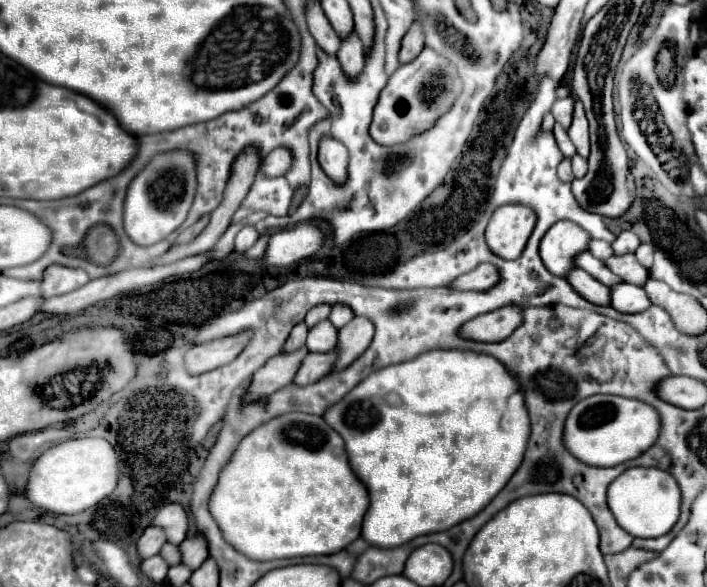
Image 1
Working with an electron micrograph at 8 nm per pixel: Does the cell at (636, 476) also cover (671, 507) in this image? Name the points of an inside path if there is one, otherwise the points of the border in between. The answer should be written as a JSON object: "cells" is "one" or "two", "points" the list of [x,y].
{"cells":"one","points":[[651,497]]}

